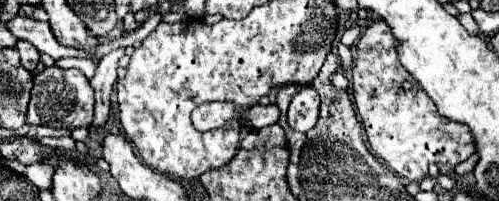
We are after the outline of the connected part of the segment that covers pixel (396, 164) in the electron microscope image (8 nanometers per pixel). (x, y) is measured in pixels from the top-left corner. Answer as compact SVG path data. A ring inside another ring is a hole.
M383 19L367 27L357 43L351 89L369 147L375 157L407 181L425 179L429 163L437 163L443 175L455 177L455 167L475 151L473 135L465 123L445 119L437 111L433 99L401 67L393 47L391 27ZM405 81L413 83L409 91L403 89Z

